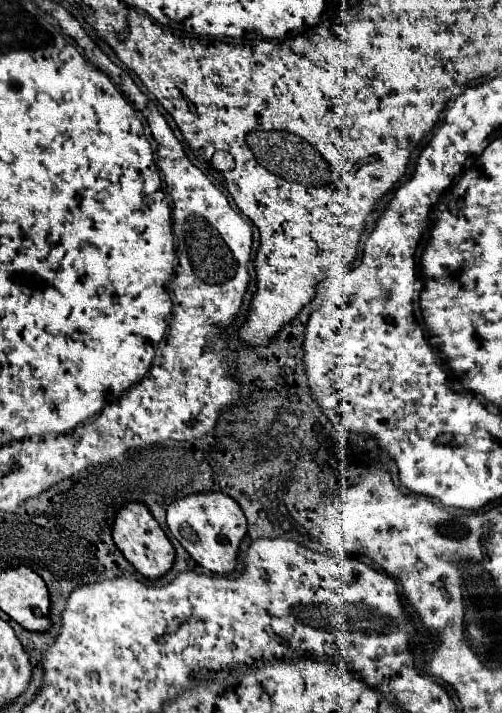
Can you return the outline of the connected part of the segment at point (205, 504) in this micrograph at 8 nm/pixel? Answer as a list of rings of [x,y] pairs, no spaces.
[[[192,494],[190,498],[180,498],[178,502],[172,502],[166,512],[166,522],[176,536],[176,540],[186,548],[186,552],[208,572],[212,574],[230,574],[236,570],[236,560],[238,560],[238,548],[242,538],[246,536],[246,518],[236,506],[232,498],[226,498],[226,494]]]

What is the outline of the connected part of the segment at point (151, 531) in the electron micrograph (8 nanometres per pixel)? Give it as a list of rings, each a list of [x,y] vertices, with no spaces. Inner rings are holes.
[[[138,502],[124,506],[118,512],[118,518],[114,520],[112,538],[114,538],[116,548],[136,568],[136,572],[140,572],[144,578],[158,580],[158,578],[162,578],[164,574],[170,572],[170,568],[174,564],[174,546],[170,544],[168,536],[162,532],[162,528],[154,520],[154,516],[146,510],[146,506],[138,504]]]

